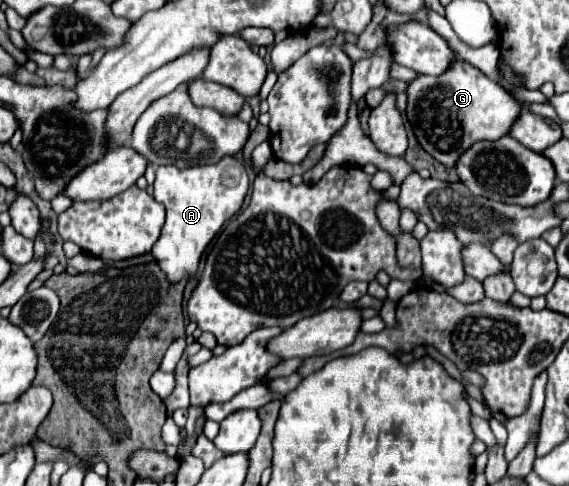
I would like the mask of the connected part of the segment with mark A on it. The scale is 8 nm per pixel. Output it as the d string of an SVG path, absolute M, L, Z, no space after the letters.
M223 157L215 165L195 165L187 169L179 169L175 165L169 167L157 167L155 177L155 199L165 205L165 225L161 229L159 239L153 245L153 257L161 263L161 269L167 273L169 281L179 281L183 277L193 277L201 259L201 253L209 245L209 241L215 237L215 233L223 227L227 219L231 219L243 205L243 199L249 189L249 179L243 163L235 157Z

